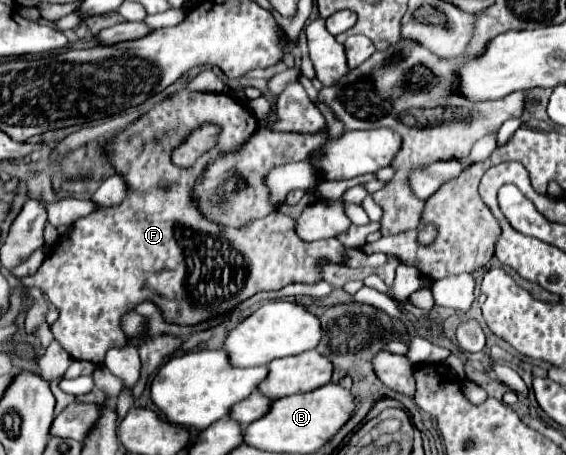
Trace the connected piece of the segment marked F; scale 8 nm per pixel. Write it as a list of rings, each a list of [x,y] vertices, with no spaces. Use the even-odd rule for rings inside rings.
[[[183,89],[183,91],[175,93],[175,95],[171,95],[169,99],[161,101],[159,105],[155,105],[155,107],[153,107],[151,111],[147,111],[137,123],[125,127],[125,129],[119,133],[119,137],[115,139],[115,143],[113,143],[113,147],[111,147],[111,161],[113,161],[117,173],[121,173],[121,177],[125,177],[125,181],[127,181],[127,185],[129,185],[129,195],[127,195],[127,199],[125,199],[121,205],[115,205],[115,207],[109,207],[109,209],[107,209],[107,207],[105,207],[105,209],[101,207],[101,209],[97,209],[95,213],[77,219],[77,221],[73,223],[71,231],[57,243],[59,247],[55,245],[55,247],[49,251],[49,255],[45,257],[43,265],[39,267],[39,271],[35,271],[35,275],[29,275],[29,277],[23,277],[23,279],[21,279],[21,283],[23,283],[25,287],[37,287],[37,289],[41,289],[41,291],[47,295],[47,299],[59,309],[59,317],[57,317],[57,321],[51,325],[51,331],[53,331],[55,339],[71,353],[73,359],[83,359],[83,361],[91,361],[91,363],[95,363],[95,365],[103,365],[105,353],[107,353],[109,349],[113,349],[113,347],[123,347],[123,345],[129,343],[129,337],[127,337],[127,333],[125,333],[123,327],[121,327],[121,319],[123,319],[125,313],[133,311],[133,309],[135,309],[139,303],[143,303],[143,301],[155,303],[155,305],[161,309],[163,319],[165,319],[167,323],[189,325],[189,327],[191,327],[191,325],[199,325],[199,323],[203,323],[203,321],[209,321],[209,319],[215,319],[215,317],[225,315],[227,311],[235,309],[239,303],[247,301],[249,297],[253,297],[253,295],[259,293],[259,291],[277,291],[277,289],[281,289],[281,287],[285,287],[285,285],[289,285],[289,283],[319,283],[319,281],[321,281],[321,269],[319,269],[319,263],[321,263],[321,261],[329,261],[329,263],[337,263],[337,265],[345,265],[345,267],[381,267],[381,265],[385,265],[387,255],[383,255],[383,253],[371,253],[371,255],[367,255],[367,253],[363,253],[361,249],[345,247],[345,245],[343,245],[341,241],[337,241],[337,239],[319,241],[319,243],[303,243],[303,241],[297,237],[297,233],[295,233],[295,219],[283,217],[279,211],[273,211],[273,213],[269,213],[269,215],[263,217],[263,219],[255,219],[255,221],[247,223],[247,225],[241,227],[241,229],[221,227],[221,225],[213,223],[211,219],[207,219],[207,217],[199,211],[197,199],[191,199],[191,187],[195,185],[195,179],[197,179],[197,177],[207,169],[207,165],[213,163],[221,153],[231,153],[231,151],[234,150],[239,151],[238,148],[253,135],[253,127],[251,127],[251,123],[249,123],[249,121],[253,121],[253,119],[249,119],[249,115],[253,114],[247,108],[247,105],[245,105],[245,103],[239,103],[239,101],[233,99],[229,93],[195,93],[195,91]],[[205,121],[217,123],[217,125],[221,127],[217,147],[215,147],[211,153],[205,153],[191,169],[179,169],[179,167],[175,167],[173,161],[171,161],[171,151],[191,133],[191,129],[195,129],[195,125],[201,125],[201,123],[205,123]]]

